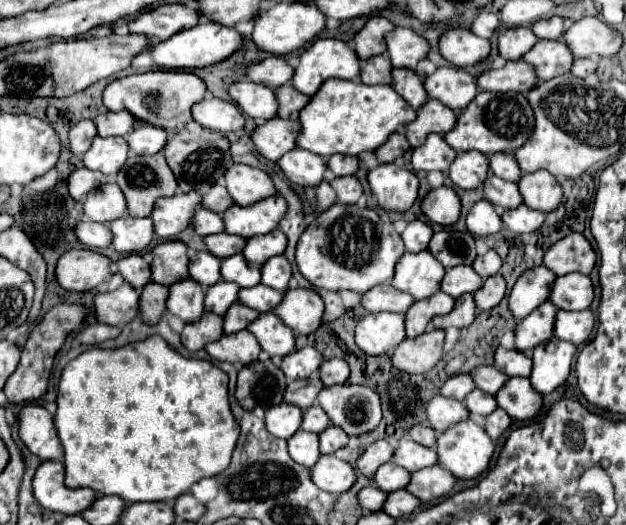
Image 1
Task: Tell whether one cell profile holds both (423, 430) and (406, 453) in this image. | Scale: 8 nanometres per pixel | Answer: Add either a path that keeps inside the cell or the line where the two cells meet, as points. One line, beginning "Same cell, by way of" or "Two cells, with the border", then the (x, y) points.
Two cells, with the border (409, 434), (409, 437), (411, 437), (413, 441), (416, 441), (421, 445), (425, 445), (425, 447), (436, 448)

